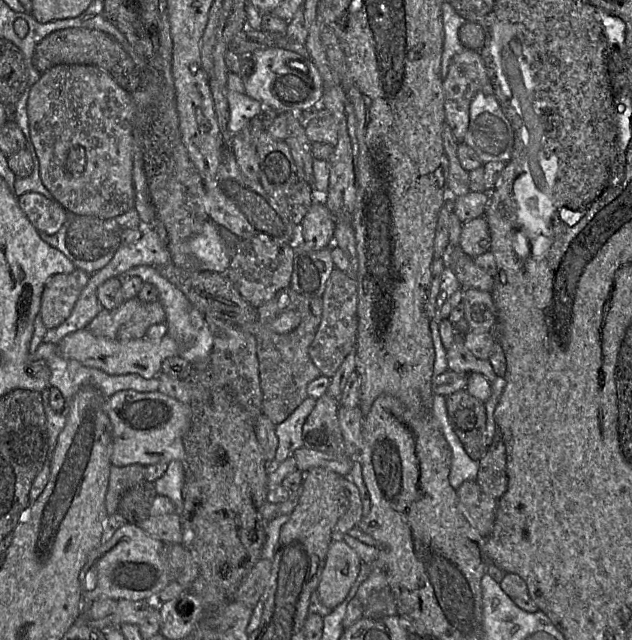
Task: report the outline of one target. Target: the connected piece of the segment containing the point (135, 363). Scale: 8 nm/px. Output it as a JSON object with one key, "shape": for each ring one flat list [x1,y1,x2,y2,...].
{"shape":[[87,328,65,336,57,346,61,356,66,359,77,360,84,366,102,370,110,375,134,373,145,379,154,378,155,375,162,372,162,363,166,358,180,354,176,341,167,334,159,341,151,341,147,337,119,341,96,336]]}

